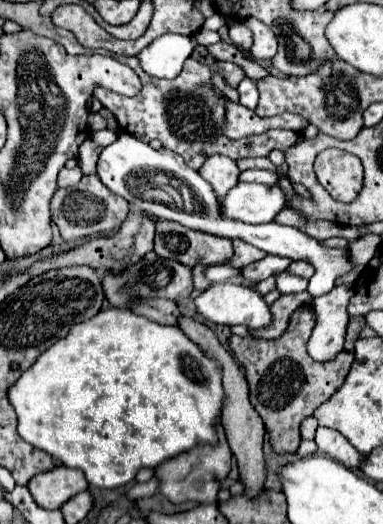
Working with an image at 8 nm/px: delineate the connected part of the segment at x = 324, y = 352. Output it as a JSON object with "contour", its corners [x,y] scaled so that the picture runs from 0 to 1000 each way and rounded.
{"contour":[[[914,542],[877,546],[856,561],[820,569],[815,584],[825,595],[825,622],[804,649],[804,676],[830,687],[851,691],[867,687],[898,660],[909,599],[903,584],[919,569],[924,553]]]}

